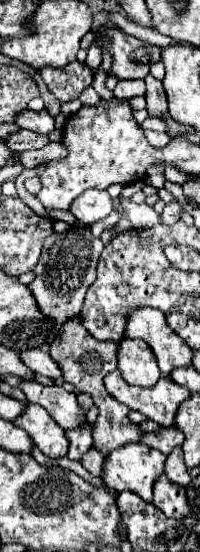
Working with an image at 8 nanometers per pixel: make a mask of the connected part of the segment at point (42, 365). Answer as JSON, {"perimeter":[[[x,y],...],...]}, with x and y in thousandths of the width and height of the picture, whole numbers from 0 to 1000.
{"perimeter":[[[140,632],[140,639],[100,639],[100,647],[170,676],[200,676],[260,687],[310,683],[300,665],[260,654],[260,647],[220,632]]]}

